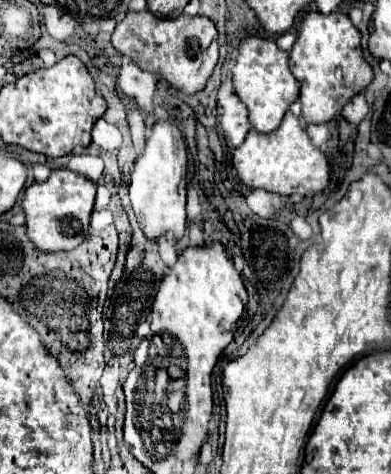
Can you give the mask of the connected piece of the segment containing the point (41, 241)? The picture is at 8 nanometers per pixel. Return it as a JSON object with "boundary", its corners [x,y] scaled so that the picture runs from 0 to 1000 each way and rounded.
{"boundary":[[[136,357],[120,382],[69,395],[54,437],[69,458],[69,496],[100,530],[192,525],[228,487],[228,458],[243,428],[243,386],[182,357]]]}

